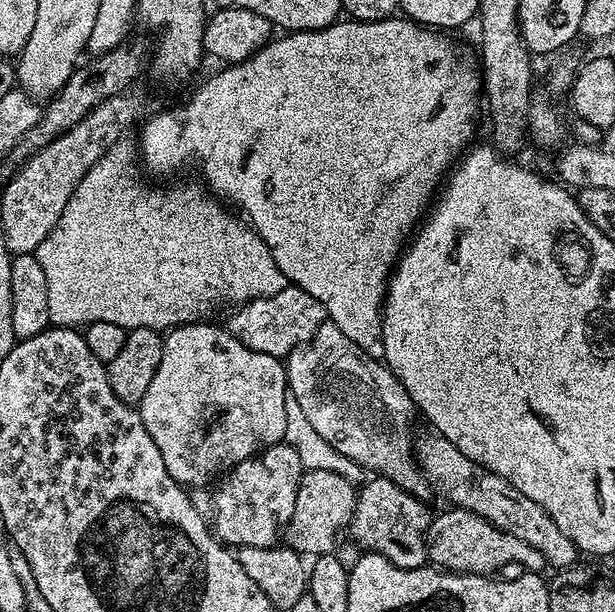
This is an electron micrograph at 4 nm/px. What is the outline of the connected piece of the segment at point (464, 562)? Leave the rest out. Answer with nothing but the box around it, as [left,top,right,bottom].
[427,507,545,575]

